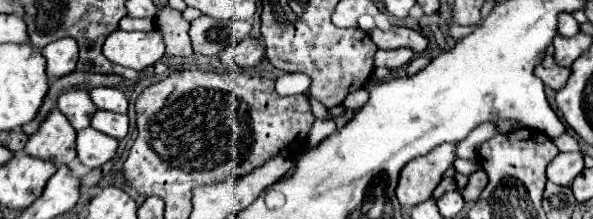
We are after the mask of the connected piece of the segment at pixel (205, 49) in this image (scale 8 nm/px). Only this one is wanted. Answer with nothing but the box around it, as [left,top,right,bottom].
[190,16,236,56]

